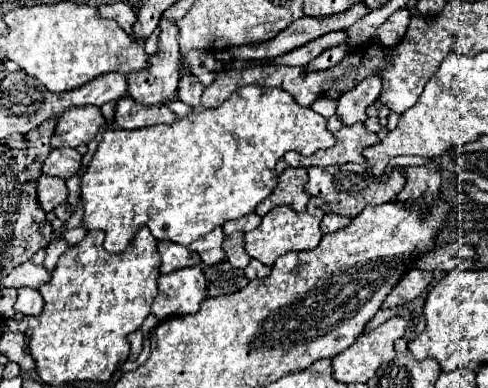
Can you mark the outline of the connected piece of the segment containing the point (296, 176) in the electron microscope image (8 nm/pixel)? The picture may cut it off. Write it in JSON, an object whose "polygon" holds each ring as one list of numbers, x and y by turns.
{"polygon":[[284,159,278,161,278,185,276,189,256,207,256,213,264,217,268,211,272,211,278,205,290,205,296,211,304,211,310,195,304,189,304,183,308,179,304,167,290,167]]}

